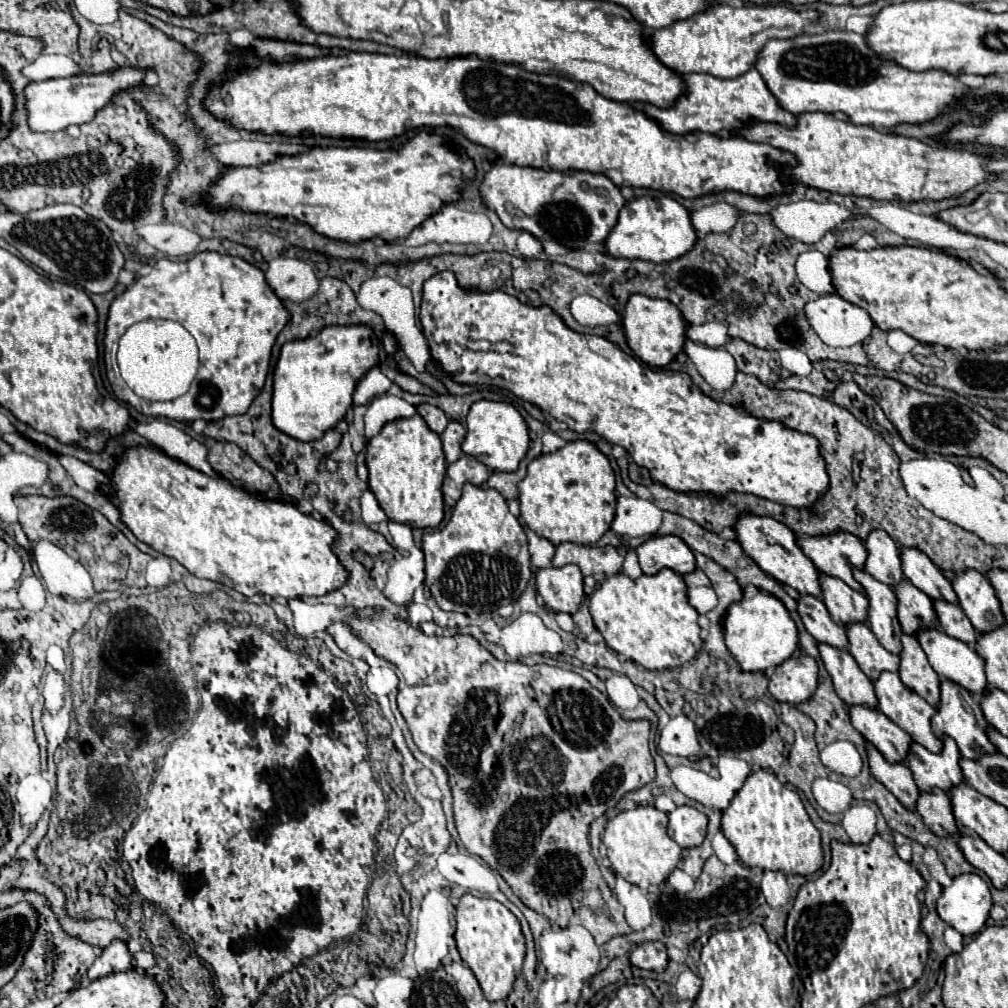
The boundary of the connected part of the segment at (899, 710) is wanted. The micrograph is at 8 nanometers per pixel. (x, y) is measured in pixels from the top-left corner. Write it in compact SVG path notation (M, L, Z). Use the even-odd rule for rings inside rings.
M884 672L880 674L880 678L874 682L874 688L876 688L876 696L878 696L878 710L882 714L886 714L894 724L898 724L902 730L906 730L910 734L910 738L914 742L918 742L920 746L924 746L926 750L938 754L942 752L942 742L936 738L936 734L932 732L932 726L930 726L930 718L936 714L936 708L932 708L928 702L924 702L924 698L920 698L916 692L908 690L900 676L894 674L894 672Z

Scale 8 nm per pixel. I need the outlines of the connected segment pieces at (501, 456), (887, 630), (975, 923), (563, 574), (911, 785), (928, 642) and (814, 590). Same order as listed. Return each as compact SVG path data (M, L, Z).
M494 400L474 402L466 418L466 430L468 434L462 444L462 450L466 454L472 454L474 458L480 458L480 462L484 462L492 470L516 472L520 460L526 456L530 446L528 426L522 414L508 402L494 402Z
M854 570L854 576L864 586L868 602L870 602L870 610L868 610L870 630L876 634L876 638L888 652L900 654L902 652L902 642L900 642L902 626L896 616L898 614L896 592L890 586L876 582L870 574L862 570Z
M962 874L950 888L944 888L936 908L940 918L962 936L974 936L990 916L990 888L978 874Z
M576 564L540 568L536 572L536 590L550 610L574 614L584 600L582 572Z
M868 744L868 760L870 760L870 768L872 768L872 776L882 782L898 800L900 804L914 812L916 810L916 800L920 796L920 788L914 782L914 776L910 772L908 766L904 764L890 764L882 758L882 754Z
M922 630L916 638L918 638L922 650L926 652L930 666L938 672L938 676L942 676L954 684L960 684L978 696L984 696L988 692L988 682L986 682L986 672L984 672L986 662L976 650L972 650L968 644L964 644L956 638L950 638L942 630Z
M742 514L734 526L738 534L738 542L744 548L744 552L774 580L788 584L796 588L800 594L808 596L822 596L822 586L820 586L820 572L816 570L814 562L800 550L796 542L796 534L782 522L768 518L768 516L754 516L754 514Z

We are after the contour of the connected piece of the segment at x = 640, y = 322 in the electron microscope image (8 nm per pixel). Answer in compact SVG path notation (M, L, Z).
M632 294L626 302L620 318L622 318L622 328L624 328L624 334L626 334L626 340L628 340L628 346L632 348L632 352L654 368L666 366L668 362L672 362L684 346L686 322L684 322L680 310L668 300L650 298L644 294Z

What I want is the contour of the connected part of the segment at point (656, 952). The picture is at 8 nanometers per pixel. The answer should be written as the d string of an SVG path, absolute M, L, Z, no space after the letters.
M644 942L638 944L632 954L630 962L636 968L642 970L652 970L652 972L664 972L668 966L668 954L666 954L666 944L664 942Z

